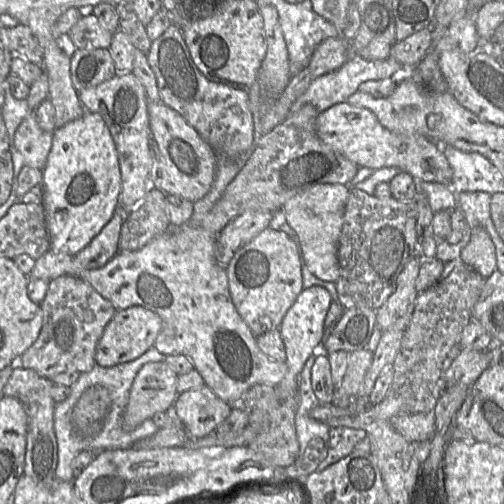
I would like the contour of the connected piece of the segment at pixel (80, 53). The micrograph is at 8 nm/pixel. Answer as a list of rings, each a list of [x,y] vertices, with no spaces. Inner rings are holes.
[[[108,48],[77,49],[71,56],[70,75],[74,88],[93,88],[117,74]]]

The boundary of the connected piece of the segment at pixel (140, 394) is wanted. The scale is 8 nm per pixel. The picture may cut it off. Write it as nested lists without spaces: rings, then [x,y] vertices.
[[[165,360],[144,364],[133,381],[122,429],[132,432],[157,412],[166,412],[174,405],[178,376]]]

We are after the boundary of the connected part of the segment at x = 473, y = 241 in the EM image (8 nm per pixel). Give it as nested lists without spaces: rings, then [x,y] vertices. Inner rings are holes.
[[[483,227],[472,228],[470,240],[463,248],[461,258],[486,279],[497,270],[495,245]]]

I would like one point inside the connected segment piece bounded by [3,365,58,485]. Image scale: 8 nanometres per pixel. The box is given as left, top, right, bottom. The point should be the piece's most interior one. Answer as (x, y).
(34, 391)

